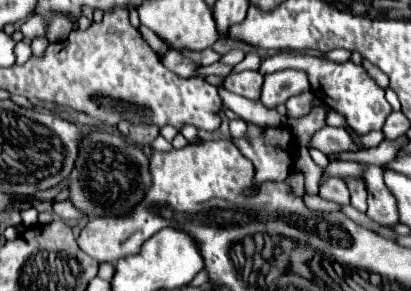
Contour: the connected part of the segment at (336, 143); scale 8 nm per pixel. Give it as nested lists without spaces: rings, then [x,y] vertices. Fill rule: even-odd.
[[[325,126],[321,128],[309,142],[309,146],[319,148],[323,154],[339,154],[339,152],[359,152],[363,148],[359,148],[349,134],[343,128],[333,128],[333,126]]]

